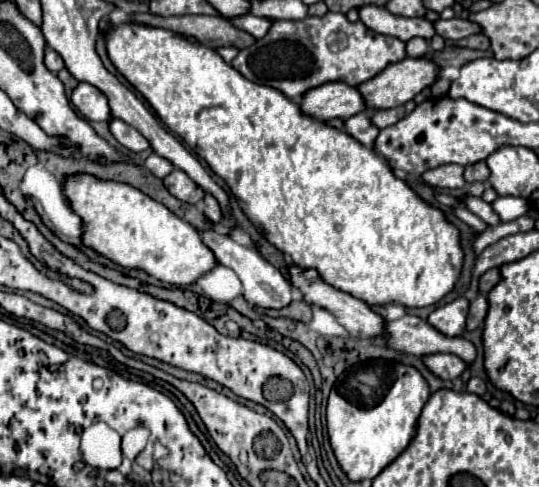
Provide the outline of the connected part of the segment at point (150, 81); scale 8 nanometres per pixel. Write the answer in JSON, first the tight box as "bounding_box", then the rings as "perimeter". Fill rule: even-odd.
{"bounding_box":[106,22,464,308],"perimeter":[[[124,22],[118,28],[114,28],[112,32],[108,32],[106,48],[108,48],[108,56],[110,56],[112,64],[118,68],[118,72],[148,100],[148,104],[156,110],[160,120],[170,128],[170,132],[180,136],[200,158],[206,160],[206,164],[212,168],[212,172],[228,184],[228,188],[236,196],[244,216],[254,224],[254,228],[272,246],[276,246],[286,256],[288,262],[292,262],[294,266],[298,266],[302,270],[314,268],[318,272],[318,278],[322,278],[322,282],[334,286],[336,290],[352,294],[354,298],[366,302],[368,306],[386,306],[386,304],[394,302],[394,304],[402,304],[406,308],[424,308],[424,306],[436,304],[438,300],[442,300],[446,294],[450,294],[454,290],[454,286],[460,278],[460,272],[462,272],[462,264],[464,264],[464,250],[460,246],[460,230],[452,222],[446,220],[446,214],[442,210],[424,202],[406,180],[398,178],[394,174],[394,170],[390,168],[390,164],[374,148],[362,146],[354,136],[350,136],[344,130],[332,128],[326,122],[316,120],[314,116],[302,114],[300,106],[294,100],[286,98],[282,92],[278,92],[270,86],[260,86],[260,84],[246,80],[238,70],[234,70],[230,64],[226,64],[216,50],[206,48],[196,38],[180,36],[180,34],[174,34],[164,28]]]}

